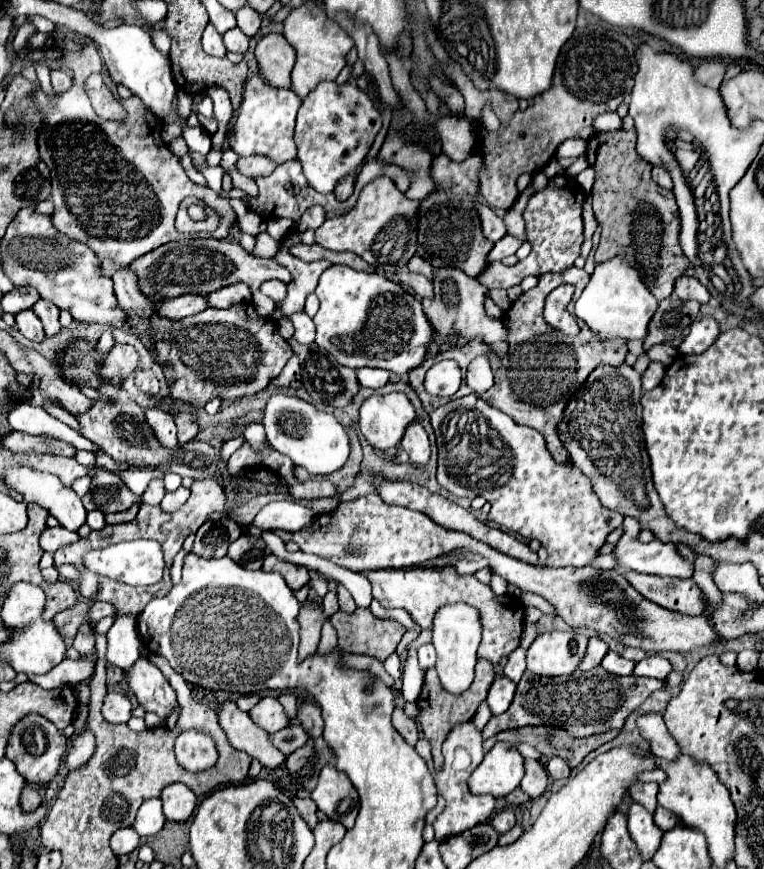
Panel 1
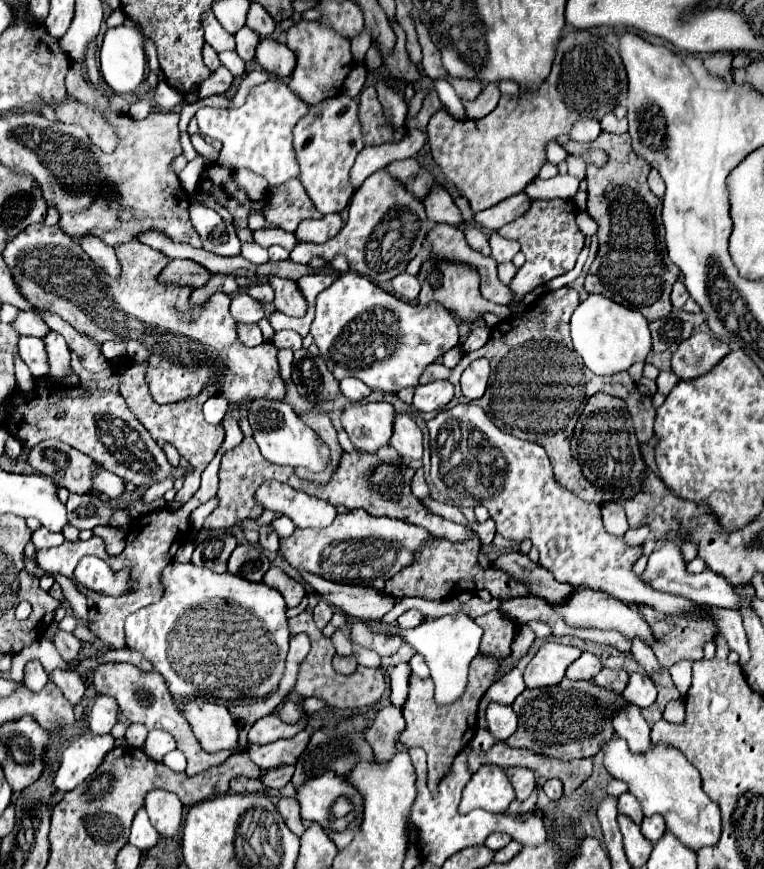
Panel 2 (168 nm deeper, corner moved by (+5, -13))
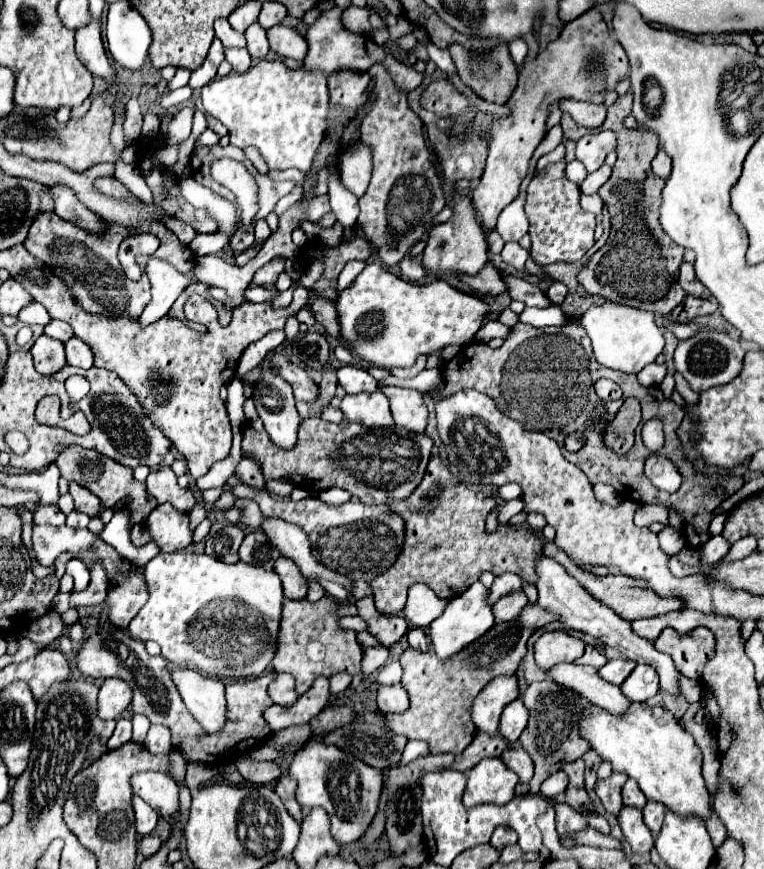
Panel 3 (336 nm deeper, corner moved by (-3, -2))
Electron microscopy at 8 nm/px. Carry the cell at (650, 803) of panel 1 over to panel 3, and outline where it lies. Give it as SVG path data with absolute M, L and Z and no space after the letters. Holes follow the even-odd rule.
M628 779L624 783L622 801L624 801L624 805L632 805L632 807L638 807L638 809L642 809L646 805L646 797L644 797L644 793L640 791L640 787L634 779Z

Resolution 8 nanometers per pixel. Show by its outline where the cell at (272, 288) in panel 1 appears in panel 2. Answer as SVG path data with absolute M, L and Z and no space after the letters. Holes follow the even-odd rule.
M256 284L256 286L250 286L250 290L248 290L248 294L254 298L254 300L258 300L258 302L272 302L274 300L274 290L272 290L272 286L270 284Z

